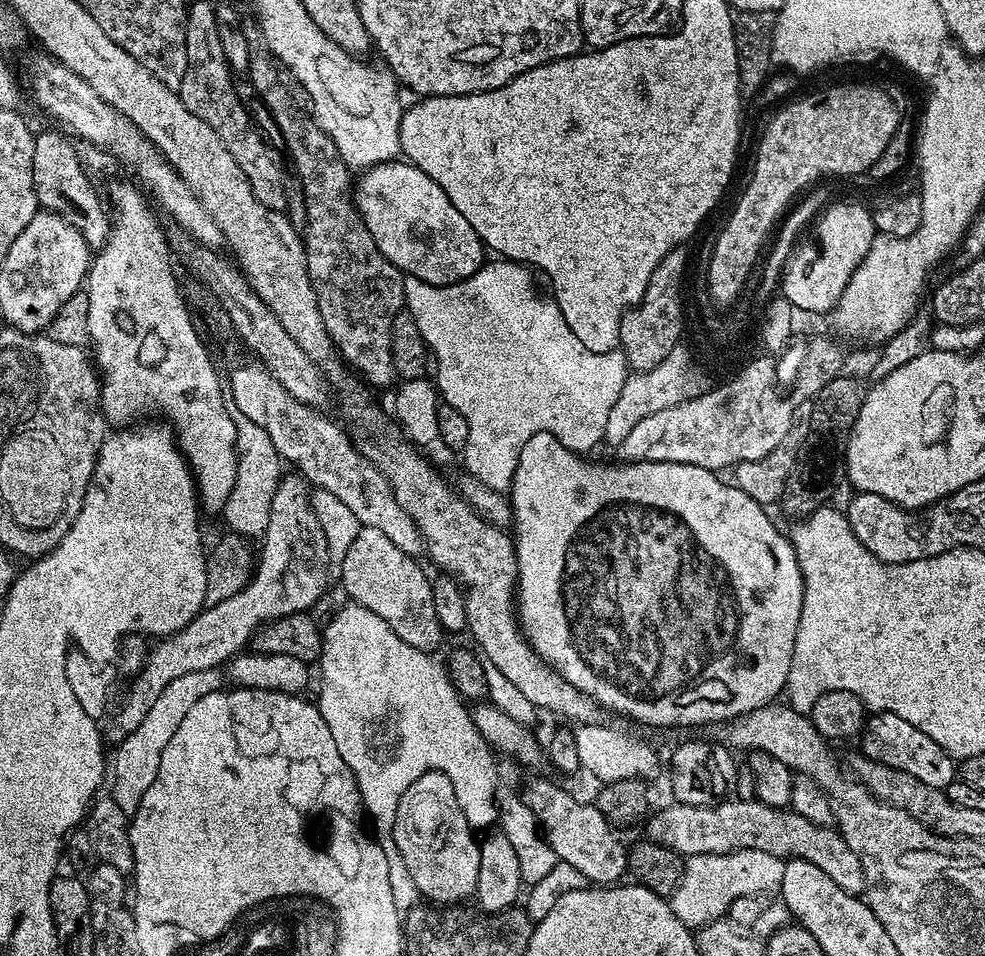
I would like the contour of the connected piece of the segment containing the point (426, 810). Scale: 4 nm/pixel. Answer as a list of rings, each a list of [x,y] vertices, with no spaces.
[[[424,770],[409,783],[396,807],[392,837],[419,895],[436,906],[456,906],[476,895],[480,844],[468,825],[446,774]]]

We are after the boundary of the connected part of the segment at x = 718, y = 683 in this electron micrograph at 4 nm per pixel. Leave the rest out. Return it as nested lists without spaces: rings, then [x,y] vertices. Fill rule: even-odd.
[[[548,432],[534,434],[522,446],[518,454],[516,469],[510,481],[510,503],[512,506],[511,527],[514,531],[514,543],[516,546],[516,603],[514,605],[516,615],[520,621],[520,628],[524,632],[528,645],[545,660],[551,668],[560,676],[570,682],[582,694],[586,694],[591,700],[596,701],[601,709],[612,712],[625,712],[632,720],[641,720],[644,724],[661,724],[664,728],[688,728],[691,724],[716,724],[719,720],[731,722],[737,716],[745,716],[750,710],[758,710],[762,706],[773,703],[776,696],[785,691],[790,674],[790,658],[794,654],[794,638],[798,634],[798,618],[802,614],[802,594],[804,583],[798,566],[796,551],[792,548],[791,539],[784,536],[776,529],[776,524],[767,516],[765,505],[754,502],[750,494],[742,494],[742,490],[736,487],[735,483],[719,480],[720,476],[715,471],[703,469],[702,466],[684,465],[678,462],[652,462],[634,461],[632,463],[617,462],[618,464],[591,464],[588,458],[582,458],[581,453],[572,452],[558,442]]]

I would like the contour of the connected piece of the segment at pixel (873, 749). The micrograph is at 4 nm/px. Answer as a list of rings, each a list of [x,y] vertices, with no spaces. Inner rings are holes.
[[[878,712],[869,715],[864,721],[864,730],[858,737],[859,751],[869,756],[874,762],[882,762],[882,766],[894,766],[894,770],[906,770],[918,782],[926,782],[926,786],[947,789],[958,776],[958,764],[953,756],[946,754],[934,738],[929,738],[918,730],[918,726],[910,726],[898,714]]]

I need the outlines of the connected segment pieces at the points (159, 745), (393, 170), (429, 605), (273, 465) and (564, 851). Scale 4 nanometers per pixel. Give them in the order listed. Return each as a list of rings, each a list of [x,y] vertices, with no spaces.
[[[211,668],[201,672],[182,674],[182,678],[174,678],[174,682],[170,682],[170,686],[166,686],[162,690],[162,694],[158,694],[158,702],[154,702],[154,706],[150,706],[150,710],[146,713],[146,718],[142,718],[138,730],[131,732],[125,740],[119,741],[117,748],[120,749],[116,752],[116,761],[113,764],[111,761],[110,764],[110,784],[112,780],[110,799],[118,802],[118,806],[122,806],[122,810],[128,817],[131,818],[136,813],[142,794],[146,794],[146,790],[150,790],[150,782],[154,782],[154,778],[158,774],[162,754],[174,738],[182,718],[186,718],[190,706],[194,706],[194,702],[198,702],[198,698],[206,698],[206,694],[221,691],[220,674],[217,669]]]
[[[403,158],[363,169],[354,184],[354,199],[362,222],[366,222],[366,230],[370,230],[370,238],[374,238],[378,250],[382,250],[384,257],[413,281],[420,284],[453,284],[470,278],[470,274],[474,274],[485,263],[484,243],[478,234],[474,234],[470,222],[458,214],[454,202],[446,198],[446,190],[442,190],[442,186],[438,186],[430,174],[418,170]]]
[[[361,527],[360,533],[343,559],[339,561],[340,580],[349,601],[374,610],[394,634],[413,648],[432,650],[442,637],[438,615],[434,610],[434,594],[430,576],[420,569],[420,562],[408,556],[386,534],[373,528]]]
[[[242,415],[233,417],[235,422],[236,461],[238,471],[235,475],[234,488],[230,492],[226,506],[220,513],[227,526],[235,535],[244,538],[261,537],[269,525],[270,510],[273,506],[274,491],[280,484],[282,461],[270,436],[262,426],[251,422]]]
[[[525,779],[522,784],[524,801],[526,806],[530,806],[544,841],[548,843],[550,850],[554,850],[557,861],[568,862],[571,866],[574,866],[579,873],[585,876],[587,883],[592,886],[612,886],[623,881],[628,872],[628,848],[626,844],[620,841],[620,836],[616,833],[619,831],[609,823],[602,814],[602,810],[598,810],[595,803],[592,802],[583,804],[574,793],[567,792],[564,788],[558,789],[556,796],[548,796],[546,781],[527,780]]]

